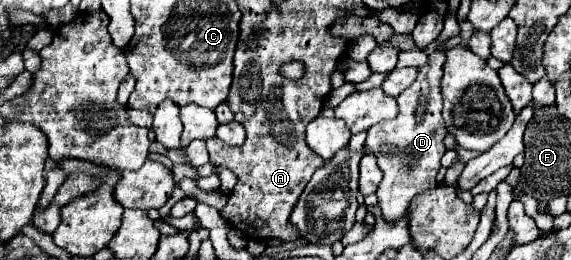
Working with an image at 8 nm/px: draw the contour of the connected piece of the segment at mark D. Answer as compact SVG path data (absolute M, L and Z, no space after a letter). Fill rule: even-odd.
M444 42L436 44L436 48L428 54L428 62L418 68L418 76L414 84L410 84L396 100L400 106L400 114L394 120L382 120L368 130L366 148L378 158L378 166L382 170L382 180L378 184L376 196L378 206L386 220L398 220L408 210L414 196L436 186L436 172L440 168L440 158L444 156L444 136L446 126L442 120L442 80L444 66Z

